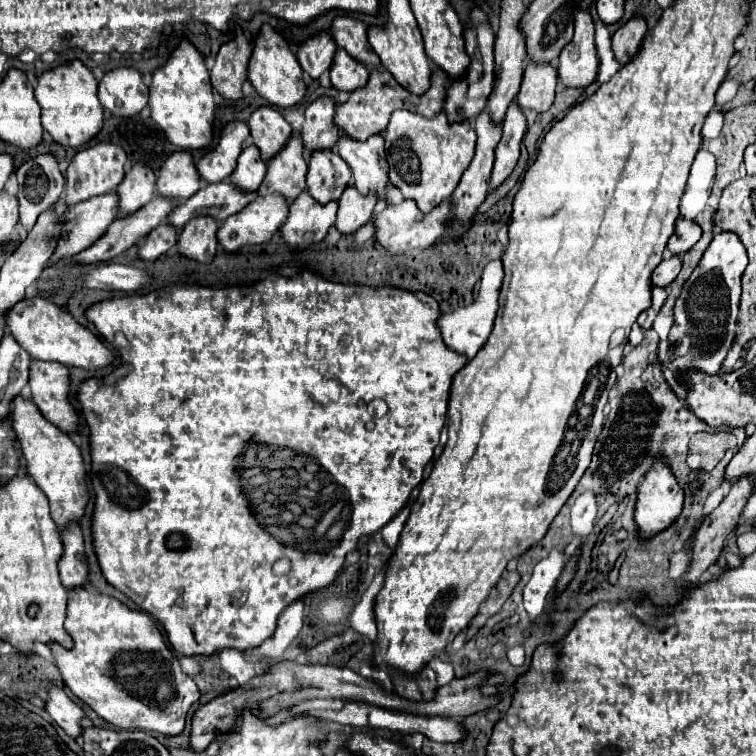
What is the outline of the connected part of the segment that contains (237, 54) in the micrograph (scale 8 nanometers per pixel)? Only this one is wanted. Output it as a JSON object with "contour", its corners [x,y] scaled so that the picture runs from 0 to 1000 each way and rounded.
{"contour":[[[313,33],[308,52],[292,60],[284,75],[284,89],[279,91],[279,110],[295,128],[300,131],[319,128],[319,112],[327,104],[329,73],[332,60],[321,46],[321,38]]]}

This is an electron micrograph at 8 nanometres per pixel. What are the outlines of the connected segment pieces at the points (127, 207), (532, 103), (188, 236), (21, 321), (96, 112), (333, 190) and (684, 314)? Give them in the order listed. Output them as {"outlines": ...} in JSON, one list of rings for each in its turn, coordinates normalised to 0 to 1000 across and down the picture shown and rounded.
{"outlines":[[[[189,213],[176,216],[165,237],[157,242],[157,287],[171,284],[197,269],[205,258],[205,226]]],[[[700,81],[684,123],[684,136],[708,147],[724,147],[734,131],[737,110],[739,102],[734,102],[731,86],[702,86]]],[[[255,287],[237,311],[237,335],[276,348],[287,335],[290,295],[282,287]]],[[[33,393],[25,398],[25,406],[17,406],[7,417],[9,438],[41,467],[44,475],[54,478],[78,478],[83,483],[102,483],[110,488],[131,488],[147,480],[147,464],[110,430],[104,430],[89,411],[75,406],[70,398],[60,393]]],[[[104,78],[57,94],[49,102],[46,131],[54,139],[57,171],[83,194],[107,194],[123,184],[136,165],[136,142],[128,131],[128,104]]],[[[425,197],[422,202],[411,202],[406,250],[422,269],[448,263],[462,239],[464,224],[443,197]]],[[[951,306],[933,329],[925,351],[903,377],[903,385],[893,401],[893,427],[885,438],[885,454],[890,464],[882,464],[877,483],[888,491],[927,488],[933,493],[948,493],[972,448],[980,364],[988,353],[988,332],[972,308]]]]}

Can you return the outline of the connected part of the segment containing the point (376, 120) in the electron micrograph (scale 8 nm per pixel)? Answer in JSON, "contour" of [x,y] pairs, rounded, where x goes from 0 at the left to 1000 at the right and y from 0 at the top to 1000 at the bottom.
{"contour":[[[575,89],[565,123],[549,126],[549,123],[538,123],[538,118],[528,115],[528,110],[509,91],[491,91],[485,112],[480,112],[480,118],[470,118],[470,123],[464,123],[462,134],[446,142],[443,165],[454,176],[464,179],[467,184],[483,187],[485,181],[509,173],[509,168],[515,163],[515,155],[517,155],[517,149],[522,144],[541,144],[541,147],[552,147],[552,149],[557,149],[562,155],[573,155],[586,144],[586,134],[591,128],[591,115],[589,115],[591,107],[594,107],[591,97],[586,91],[581,91],[581,89]]]}

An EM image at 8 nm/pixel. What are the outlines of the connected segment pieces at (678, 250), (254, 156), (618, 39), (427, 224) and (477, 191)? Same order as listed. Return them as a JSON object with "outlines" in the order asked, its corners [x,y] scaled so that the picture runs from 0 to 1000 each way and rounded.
{"outlines":[[[[898,287],[896,298],[893,298],[893,308],[885,316],[882,329],[890,337],[901,337],[901,335],[911,332],[925,319],[925,313],[927,313],[927,300],[919,292],[914,292],[914,290]]],[[[329,192],[319,200],[313,224],[308,226],[308,231],[303,237],[306,237],[306,242],[311,239],[313,247],[335,253],[345,245],[351,229],[353,229],[353,216],[345,210],[343,197],[337,192]]],[[[848,20],[835,22],[827,33],[821,33],[811,44],[811,67],[821,86],[827,86],[843,70],[853,44],[856,44],[856,28]]],[[[536,263],[528,271],[515,271],[507,282],[496,287],[496,300],[499,300],[496,316],[520,337],[538,335],[546,329],[565,329],[591,306],[591,287],[597,287],[597,266],[586,266],[586,271],[560,284],[560,279],[549,271],[549,266]]],[[[639,147],[639,149],[634,149],[634,152],[628,155],[626,168],[628,168],[628,173],[631,173],[628,208],[626,208],[620,224],[612,229],[612,234],[610,234],[610,239],[607,239],[604,250],[602,250],[602,255],[599,255],[599,261],[597,261],[597,266],[599,266],[599,271],[602,271],[602,276],[599,276],[599,282],[602,282],[599,290],[607,290],[607,292],[610,292],[610,300],[602,303],[599,311],[610,311],[612,306],[618,306],[618,300],[620,300],[620,295],[623,295],[623,290],[626,290],[631,274],[642,266],[642,261],[644,261],[644,255],[647,255],[647,231],[649,231],[649,226],[652,226],[655,192],[660,189],[663,171],[665,171],[663,165],[649,165],[649,155],[644,155],[644,147]]]]}

